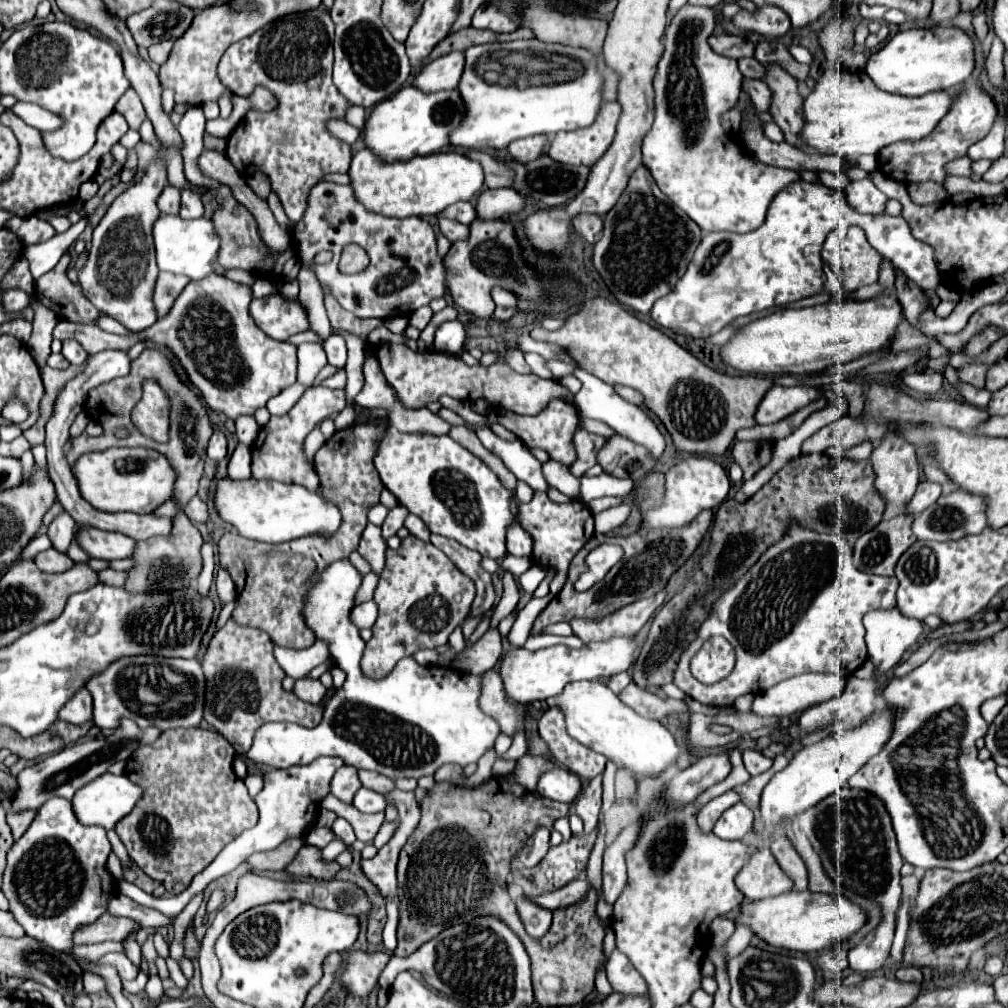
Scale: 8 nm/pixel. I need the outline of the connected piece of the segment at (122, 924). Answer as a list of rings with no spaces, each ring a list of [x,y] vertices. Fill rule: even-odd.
[[[103,914],[95,924],[75,932],[75,944],[97,944],[105,940],[123,942],[125,938],[129,938],[139,930],[141,924],[131,918],[117,918],[111,914]]]

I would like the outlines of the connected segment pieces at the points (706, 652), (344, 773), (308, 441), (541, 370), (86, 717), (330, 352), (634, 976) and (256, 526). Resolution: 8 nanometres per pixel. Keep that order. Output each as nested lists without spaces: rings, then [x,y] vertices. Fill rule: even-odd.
[[[709,638],[691,660],[691,672],[703,684],[715,684],[729,674],[729,658],[735,658],[735,648],[723,638]]]
[[[341,766],[331,780],[331,794],[345,804],[351,804],[359,788],[361,788],[361,782],[357,778],[357,768],[351,768],[351,766]]]
[[[315,428],[315,430],[305,438],[303,452],[305,452],[305,456],[307,456],[307,462],[309,462],[309,464],[313,464],[313,456],[315,456],[315,452],[323,446],[323,442],[325,442],[325,438],[323,438],[323,434],[319,432],[319,428]]]
[[[525,354],[525,362],[529,364],[531,372],[539,378],[547,378],[547,380],[553,380],[553,372],[547,368],[547,362],[539,356],[539,354]]]
[[[81,688],[63,706],[63,710],[59,712],[59,720],[65,720],[65,722],[77,724],[77,726],[81,726],[83,722],[93,722],[93,700],[91,700],[91,694],[85,688]]]
[[[329,336],[323,342],[323,348],[327,352],[329,364],[333,364],[337,368],[345,366],[345,362],[347,362],[347,346],[345,346],[345,340],[341,336]]]
[[[617,948],[609,956],[605,972],[607,972],[607,980],[615,992],[647,994],[647,984],[641,980],[639,972],[631,966],[627,956],[623,956],[623,952],[619,952]]]
[[[229,480],[217,484],[215,508],[223,520],[233,524],[241,536],[261,542],[287,542],[303,536],[333,536],[341,526],[339,508],[325,500],[321,492],[309,492],[299,484],[285,484],[275,480]]]

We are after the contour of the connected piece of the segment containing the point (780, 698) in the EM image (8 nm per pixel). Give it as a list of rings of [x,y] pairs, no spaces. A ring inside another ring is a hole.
[[[801,674],[795,678],[783,680],[765,692],[759,692],[749,712],[755,716],[789,716],[793,712],[801,712],[809,706],[815,706],[819,702],[839,696],[843,688],[845,688],[845,678],[839,674]]]

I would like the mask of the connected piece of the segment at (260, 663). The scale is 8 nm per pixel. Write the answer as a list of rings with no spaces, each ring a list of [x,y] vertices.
[[[229,618],[227,624],[215,632],[201,664],[207,676],[205,720],[223,734],[241,756],[249,752],[257,728],[267,722],[297,722],[305,728],[321,722],[321,706],[307,704],[283,690],[281,680],[285,674],[275,662],[273,642],[263,630],[235,624],[235,620]]]

